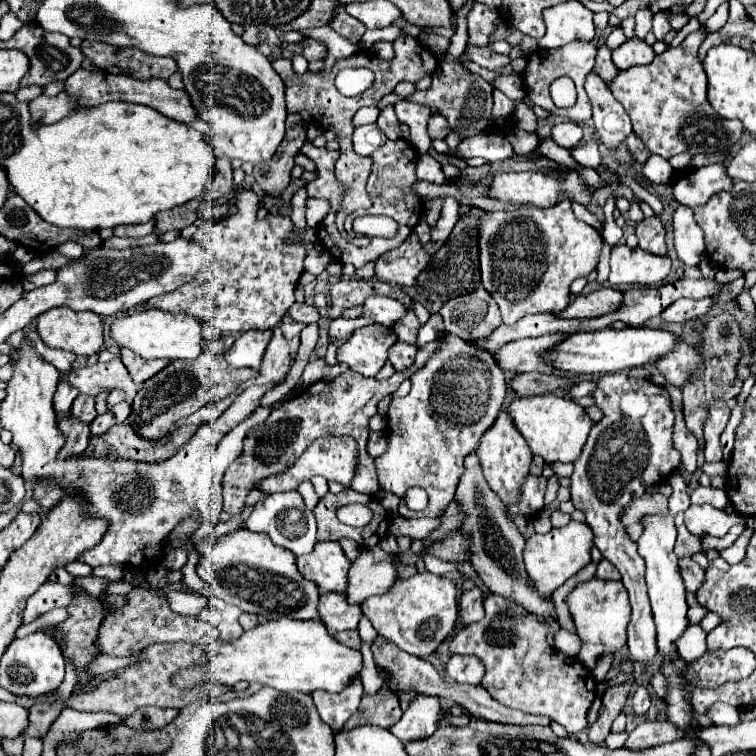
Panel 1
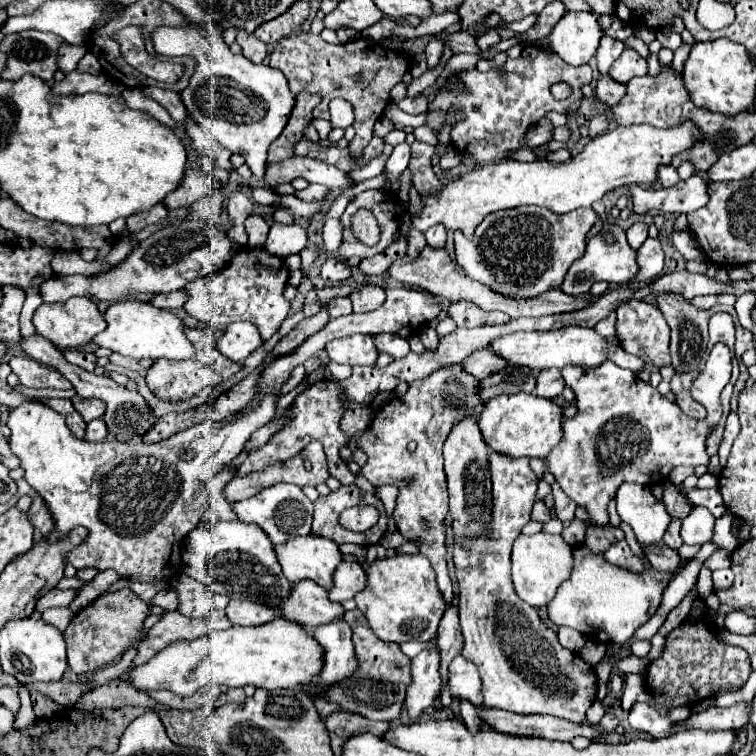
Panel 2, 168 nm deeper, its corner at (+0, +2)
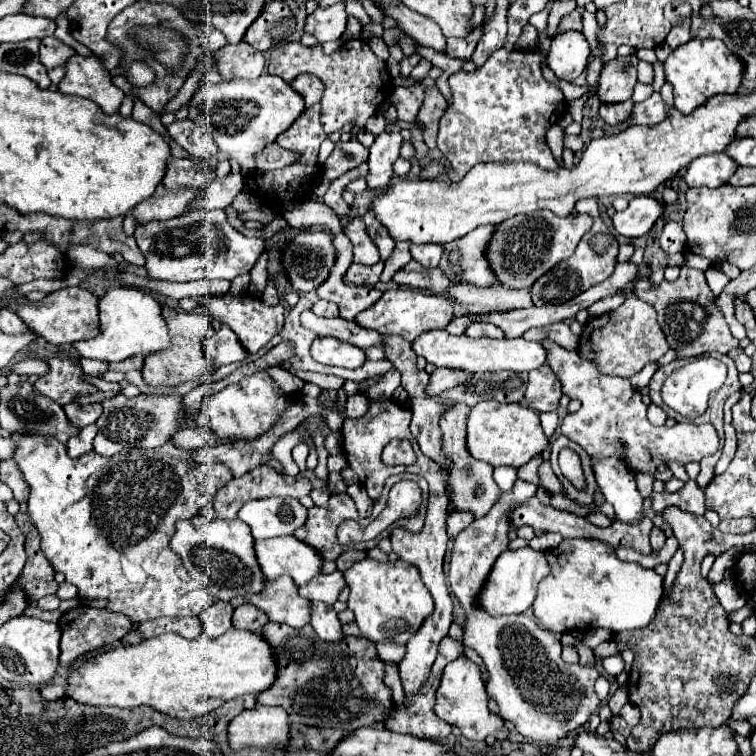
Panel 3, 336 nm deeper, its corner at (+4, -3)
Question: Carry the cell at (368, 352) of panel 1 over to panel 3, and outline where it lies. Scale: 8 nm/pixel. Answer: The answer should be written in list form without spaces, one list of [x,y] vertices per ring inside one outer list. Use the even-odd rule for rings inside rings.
[[[317,337],[311,345],[311,357],[323,365],[337,365],[345,369],[357,369],[365,363],[365,351],[335,337]]]

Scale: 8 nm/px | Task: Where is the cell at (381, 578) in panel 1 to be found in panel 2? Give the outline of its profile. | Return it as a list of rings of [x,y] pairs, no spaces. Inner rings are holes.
[[[343,560],[337,568],[337,572],[333,574],[333,578],[335,578],[335,586],[329,590],[329,598],[333,602],[343,602],[343,600],[355,598],[359,592],[363,592],[367,572],[361,562]]]

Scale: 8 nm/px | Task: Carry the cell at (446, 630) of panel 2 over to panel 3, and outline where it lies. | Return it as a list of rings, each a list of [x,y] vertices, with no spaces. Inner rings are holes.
[[[445,637],[439,645],[439,655],[437,655],[437,659],[431,667],[431,673],[429,673],[429,679],[425,681],[425,685],[419,689],[417,695],[405,697],[401,703],[393,703],[391,713],[383,721],[383,727],[389,729],[389,731],[395,731],[395,733],[401,733],[401,735],[413,735],[413,737],[427,739],[427,741],[441,741],[441,739],[449,737],[451,735],[451,725],[445,725],[445,721],[441,721],[433,713],[433,701],[435,701],[435,691],[437,691],[437,685],[441,681],[441,673],[443,673],[445,665],[451,663],[453,659],[461,657],[461,655],[463,655],[463,645],[455,639],[451,639],[451,637]]]

